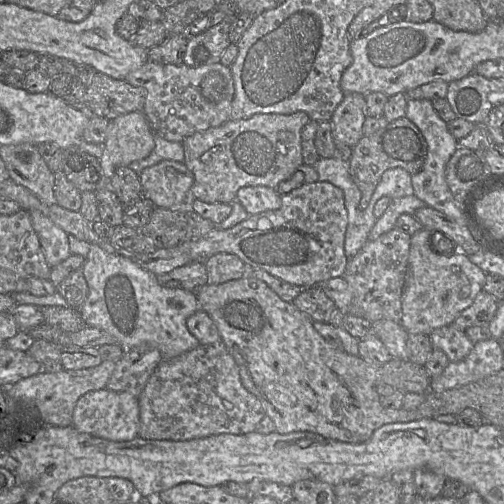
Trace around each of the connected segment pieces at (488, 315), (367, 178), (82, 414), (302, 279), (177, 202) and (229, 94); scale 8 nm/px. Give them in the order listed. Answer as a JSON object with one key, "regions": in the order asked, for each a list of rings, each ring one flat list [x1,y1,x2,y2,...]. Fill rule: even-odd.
{"regions":[[[482,290,473,304,465,309,451,325,461,331,474,326,489,326,496,315,499,302,488,292]],[[406,116,388,122,388,124,369,136,363,136,352,147,349,160,349,174,362,193,360,209,366,209,372,195,382,177,382,174,392,168,403,168,411,175,418,173,425,162,427,142,419,130]],[[107,388,90,391,76,402,72,426,79,432,114,442,133,440,138,436,140,427,139,399,128,392]],[[326,181,304,184,282,194,278,210,260,213,257,228,240,234,237,225,215,228,204,237,187,240,191,261,205,261,217,253,238,256,247,266,263,269,269,274,301,288,343,276,348,259,345,236,348,212,343,191]],[[163,160,139,174,143,196,155,207,191,209,194,175,185,163]],[[146,62,126,75,125,81,146,90,143,113,153,132,165,140,183,142,196,132,218,127,230,120,235,94,231,67,221,62,189,67,186,64]]]}

